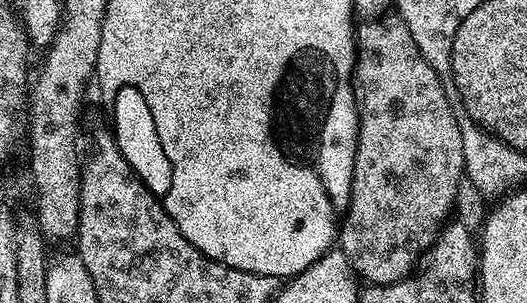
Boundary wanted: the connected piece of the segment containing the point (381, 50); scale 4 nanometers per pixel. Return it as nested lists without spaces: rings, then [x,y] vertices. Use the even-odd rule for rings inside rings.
[[[378,16],[365,20],[356,27],[357,65],[355,67],[355,90],[359,95],[359,121],[357,123],[357,151],[353,165],[353,191],[349,194],[349,205],[343,214],[339,226],[339,249],[347,256],[353,269],[366,283],[375,286],[386,286],[401,278],[408,278],[411,271],[418,265],[419,259],[432,246],[433,241],[441,233],[441,227],[450,221],[457,205],[457,189],[465,173],[463,160],[463,136],[459,136],[459,124],[454,107],[449,107],[449,98],[445,95],[446,83],[439,80],[435,68],[427,64],[423,52],[415,44],[411,32],[405,27],[400,17]]]

